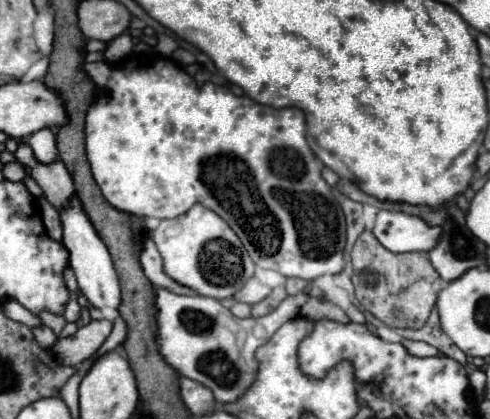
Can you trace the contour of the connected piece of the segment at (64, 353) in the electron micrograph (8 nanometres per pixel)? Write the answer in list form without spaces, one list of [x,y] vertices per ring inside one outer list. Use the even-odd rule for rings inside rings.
[[[92,320],[76,330],[74,336],[60,338],[52,346],[52,354],[64,366],[78,366],[82,360],[90,358],[110,334],[110,320]]]

